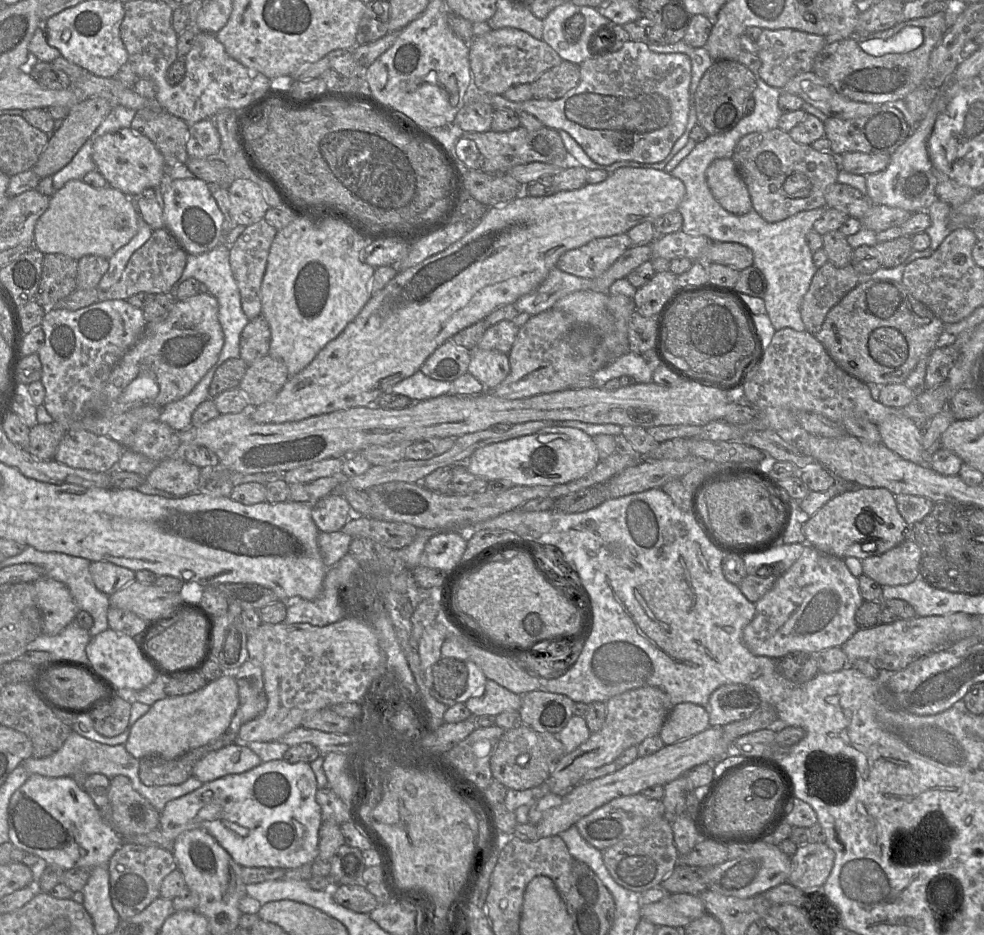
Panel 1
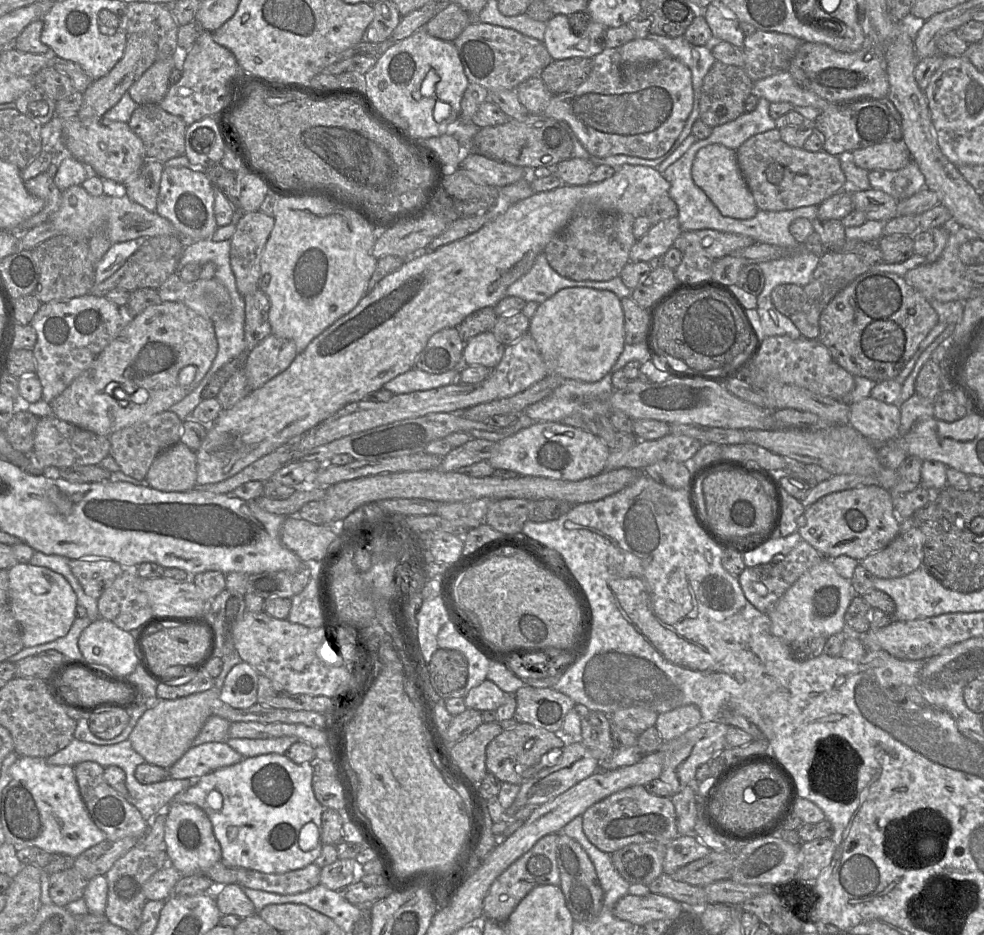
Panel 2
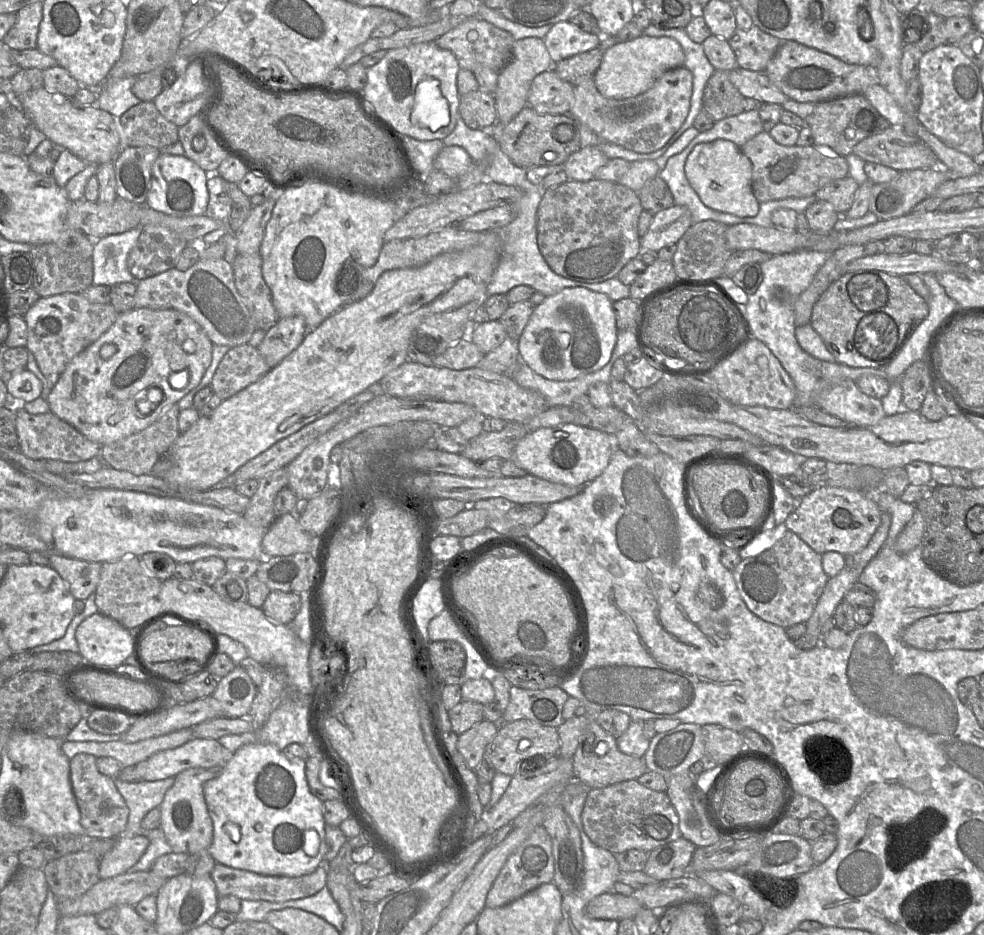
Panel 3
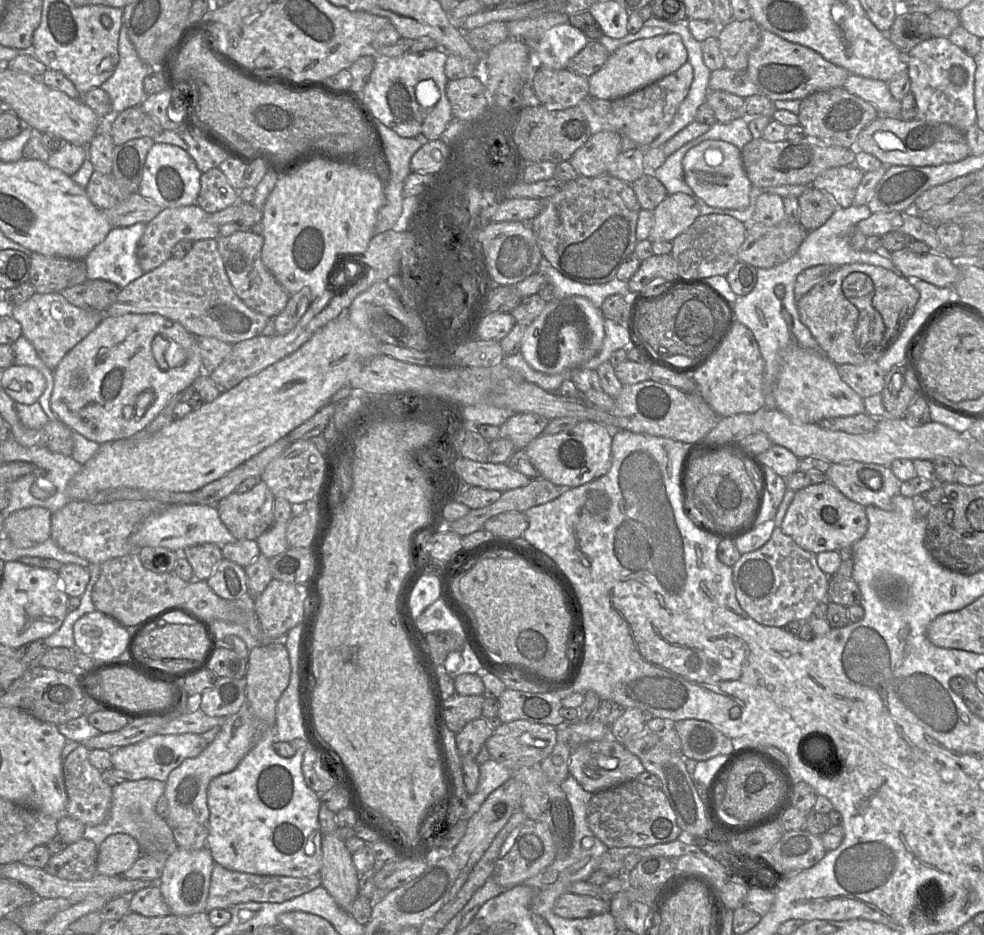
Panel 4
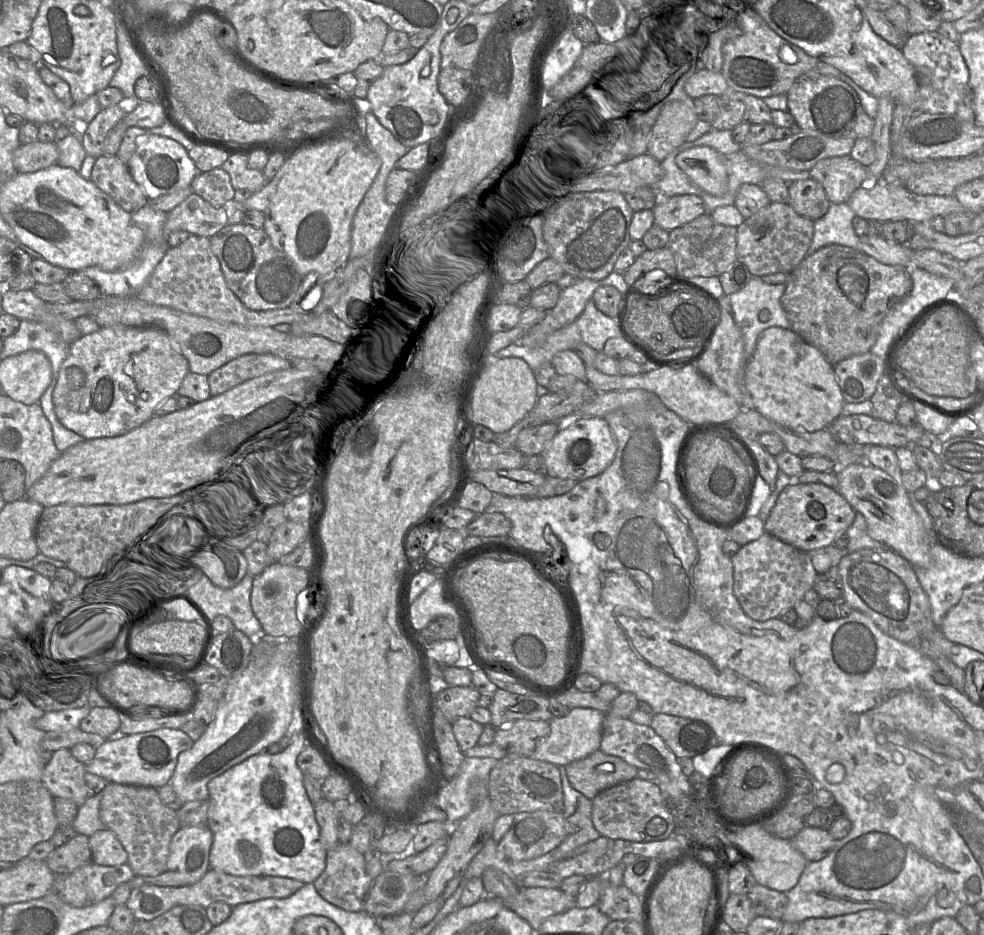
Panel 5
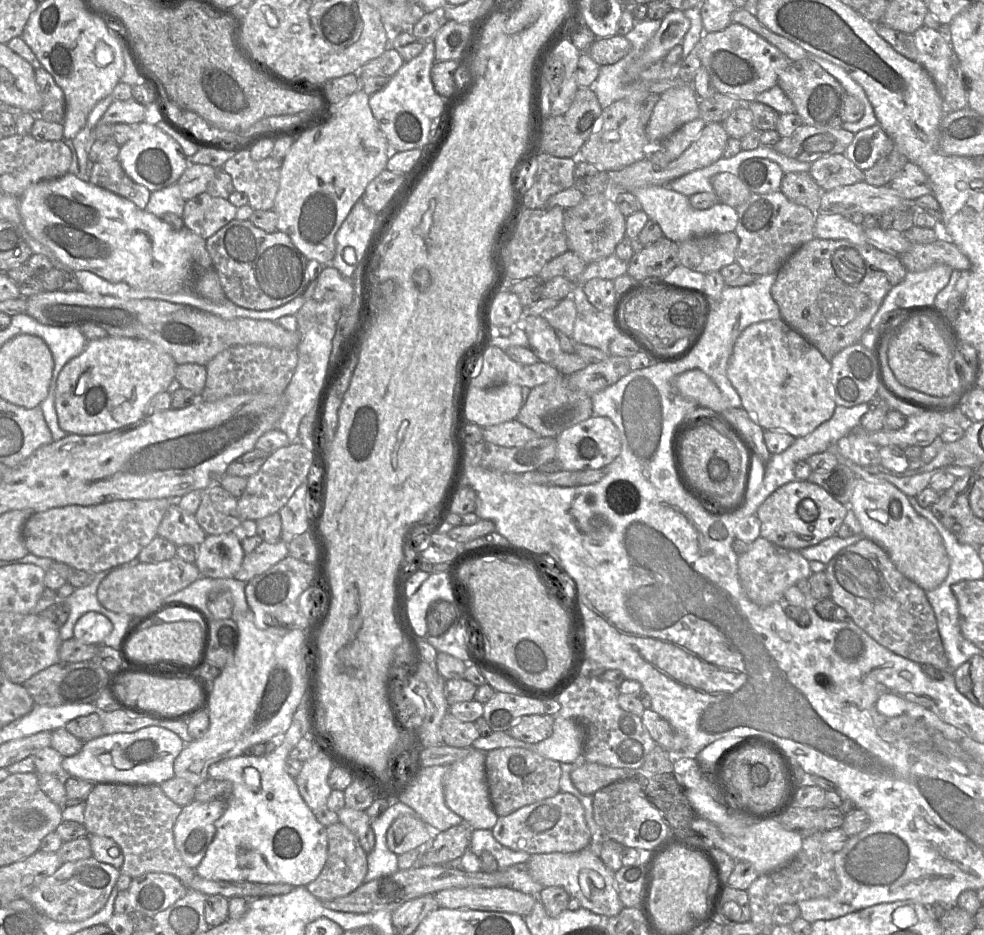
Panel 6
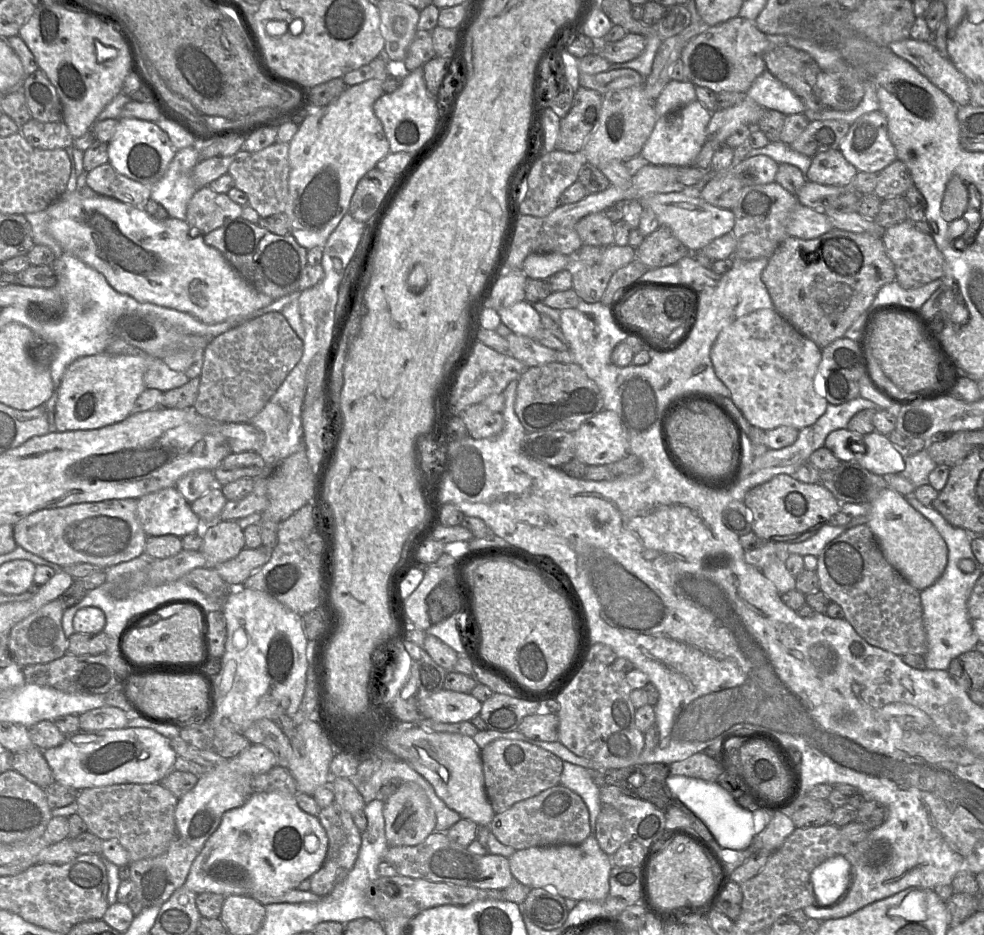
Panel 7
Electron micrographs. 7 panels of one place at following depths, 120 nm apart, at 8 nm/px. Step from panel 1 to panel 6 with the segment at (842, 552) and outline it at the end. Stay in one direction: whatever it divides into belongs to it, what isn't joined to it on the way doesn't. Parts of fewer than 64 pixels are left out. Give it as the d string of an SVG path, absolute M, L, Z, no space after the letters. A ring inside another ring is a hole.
M795 480L777 488L759 506L760 536L778 546L801 550L836 535L844 523L848 506L834 499L824 488L808 480Z

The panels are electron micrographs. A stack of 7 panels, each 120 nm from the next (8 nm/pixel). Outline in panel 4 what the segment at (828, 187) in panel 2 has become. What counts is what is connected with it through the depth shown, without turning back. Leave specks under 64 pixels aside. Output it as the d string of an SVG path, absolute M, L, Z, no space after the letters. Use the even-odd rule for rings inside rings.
M809 136L798 140L769 142L756 138L742 149L742 161L753 187L770 188L783 185L811 186L815 178L827 169L855 163L856 149L823 145Z

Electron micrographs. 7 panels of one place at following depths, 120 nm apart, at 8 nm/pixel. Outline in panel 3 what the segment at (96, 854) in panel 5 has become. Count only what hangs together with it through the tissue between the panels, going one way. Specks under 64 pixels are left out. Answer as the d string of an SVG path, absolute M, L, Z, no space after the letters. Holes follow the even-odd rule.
M145 836L116 837L115 845L99 860L99 877L111 878L127 872L149 846Z

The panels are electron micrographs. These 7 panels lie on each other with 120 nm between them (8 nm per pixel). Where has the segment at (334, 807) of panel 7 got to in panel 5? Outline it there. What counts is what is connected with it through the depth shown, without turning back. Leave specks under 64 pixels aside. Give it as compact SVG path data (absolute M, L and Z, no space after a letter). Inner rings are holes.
M339 843L327 851L326 867L313 885L319 895L334 906L349 912L361 912L372 882L365 869L363 854L349 844Z

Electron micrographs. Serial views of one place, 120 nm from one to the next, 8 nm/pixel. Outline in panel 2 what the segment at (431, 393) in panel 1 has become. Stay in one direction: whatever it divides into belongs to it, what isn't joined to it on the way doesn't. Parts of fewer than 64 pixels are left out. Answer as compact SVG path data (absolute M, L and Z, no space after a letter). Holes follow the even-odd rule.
M414 367L385 383L383 388L389 390L394 395L431 390L458 383L459 375L459 370L450 370L441 374L430 374Z

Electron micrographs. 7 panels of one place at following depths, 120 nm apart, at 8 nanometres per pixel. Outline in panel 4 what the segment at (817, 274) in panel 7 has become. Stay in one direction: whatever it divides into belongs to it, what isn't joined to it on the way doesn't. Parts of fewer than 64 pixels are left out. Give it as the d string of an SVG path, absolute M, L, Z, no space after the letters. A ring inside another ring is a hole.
M838 266L797 301L799 316L835 365L877 362L901 335L919 300L919 292L902 274L880 266Z

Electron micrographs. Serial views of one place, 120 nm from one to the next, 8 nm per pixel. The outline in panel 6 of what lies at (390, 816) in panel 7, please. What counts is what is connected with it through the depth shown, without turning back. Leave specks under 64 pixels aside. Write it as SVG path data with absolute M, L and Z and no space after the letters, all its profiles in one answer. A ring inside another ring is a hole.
M401 815L396 818L386 833L386 845L396 855L429 843L435 829L429 828L418 816Z

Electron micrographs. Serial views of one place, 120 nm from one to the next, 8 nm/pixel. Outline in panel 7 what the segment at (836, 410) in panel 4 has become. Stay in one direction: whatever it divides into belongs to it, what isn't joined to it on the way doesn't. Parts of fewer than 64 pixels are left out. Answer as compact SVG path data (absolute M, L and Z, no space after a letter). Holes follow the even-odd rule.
M759 309L736 319L718 335L710 352L717 377L731 392L731 400L747 421L764 431L779 426L801 430L814 424L825 412L828 402L814 389L821 362L821 349L796 330L775 309Z

